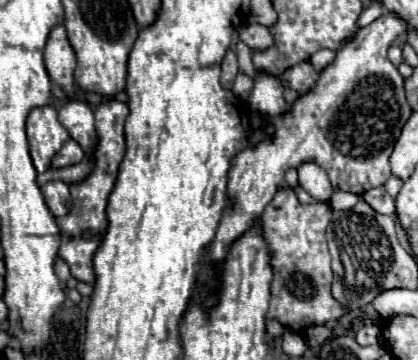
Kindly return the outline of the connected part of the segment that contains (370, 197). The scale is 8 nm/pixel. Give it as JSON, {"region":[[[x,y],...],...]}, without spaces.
{"region":[[[375,187],[363,193],[363,199],[381,215],[391,215],[395,211],[395,201],[387,195],[385,187]]]}

